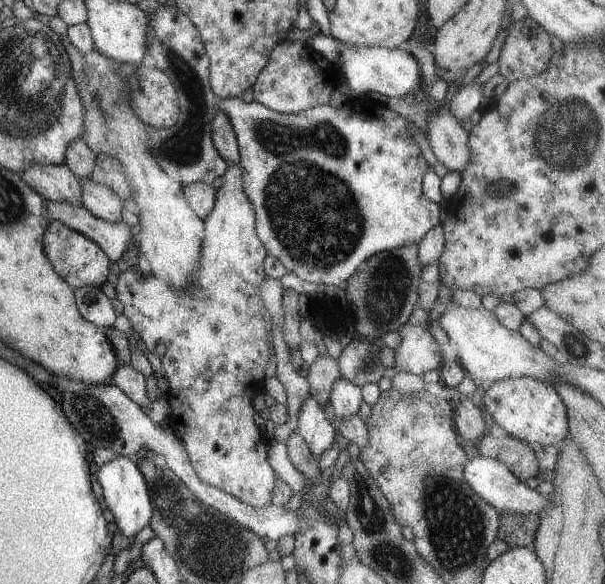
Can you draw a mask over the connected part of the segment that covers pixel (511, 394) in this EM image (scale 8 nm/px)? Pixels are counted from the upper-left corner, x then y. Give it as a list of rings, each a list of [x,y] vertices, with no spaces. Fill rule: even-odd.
[[[520,376],[492,382],[485,392],[482,408],[490,414],[497,429],[528,444],[558,446],[569,431],[568,411],[558,392],[548,382]]]

